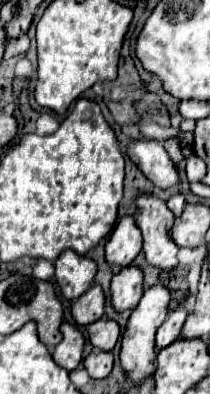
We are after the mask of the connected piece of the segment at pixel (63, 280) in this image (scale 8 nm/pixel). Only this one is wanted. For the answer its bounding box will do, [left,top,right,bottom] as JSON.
[55,250,97,302]

